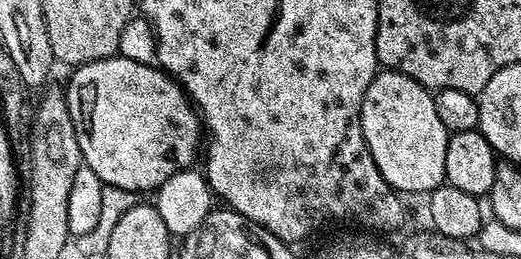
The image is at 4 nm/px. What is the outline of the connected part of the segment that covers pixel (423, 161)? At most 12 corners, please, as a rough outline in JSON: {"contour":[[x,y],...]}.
{"contour":[[380,69],[365,144],[394,190],[445,182],[449,132],[432,91]]}

